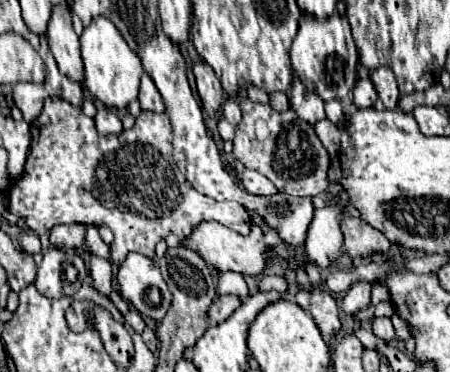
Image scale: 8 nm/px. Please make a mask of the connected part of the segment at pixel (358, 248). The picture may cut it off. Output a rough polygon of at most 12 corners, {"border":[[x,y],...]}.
{"border":[[361,218],[341,222],[351,258],[387,254],[391,242]]}

